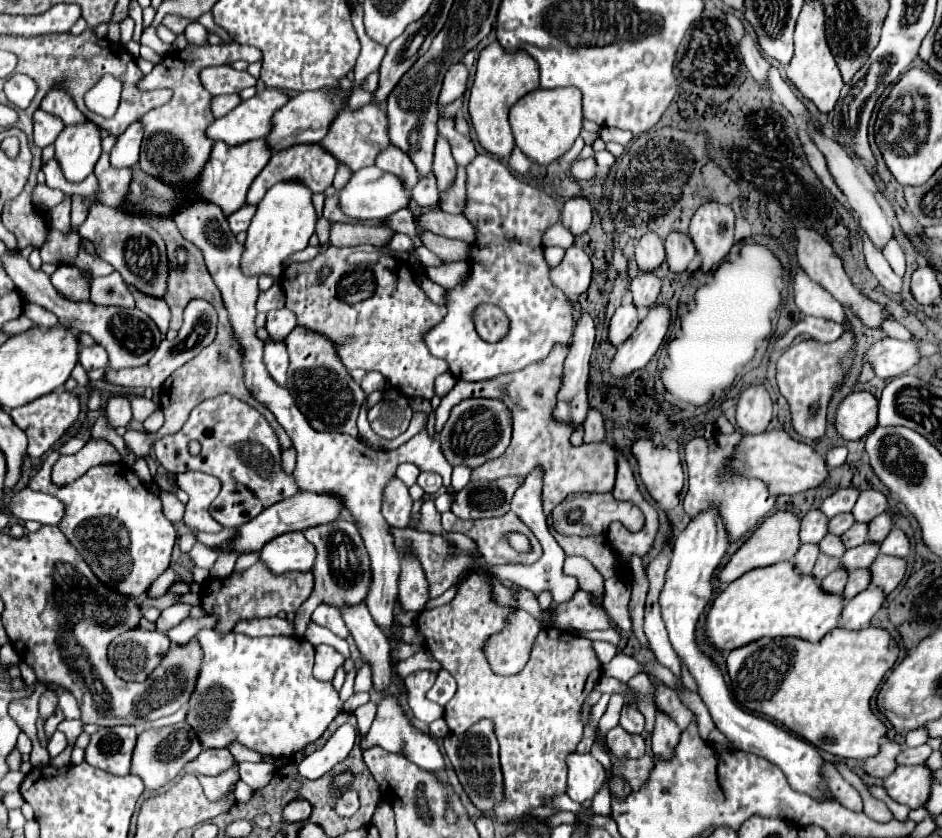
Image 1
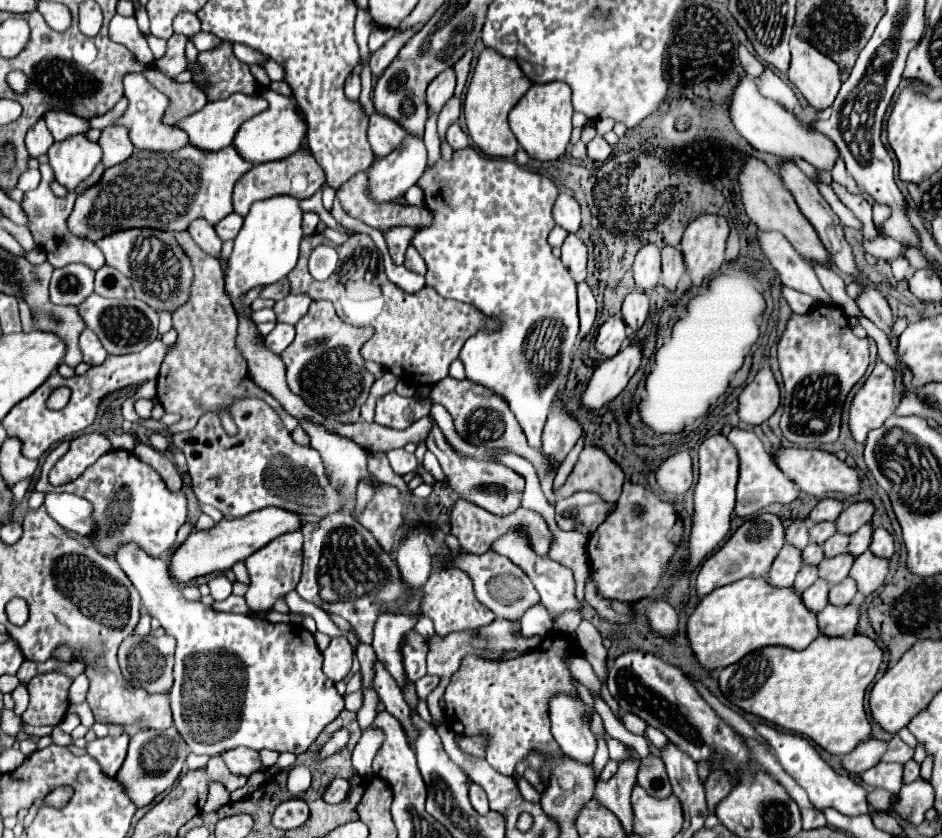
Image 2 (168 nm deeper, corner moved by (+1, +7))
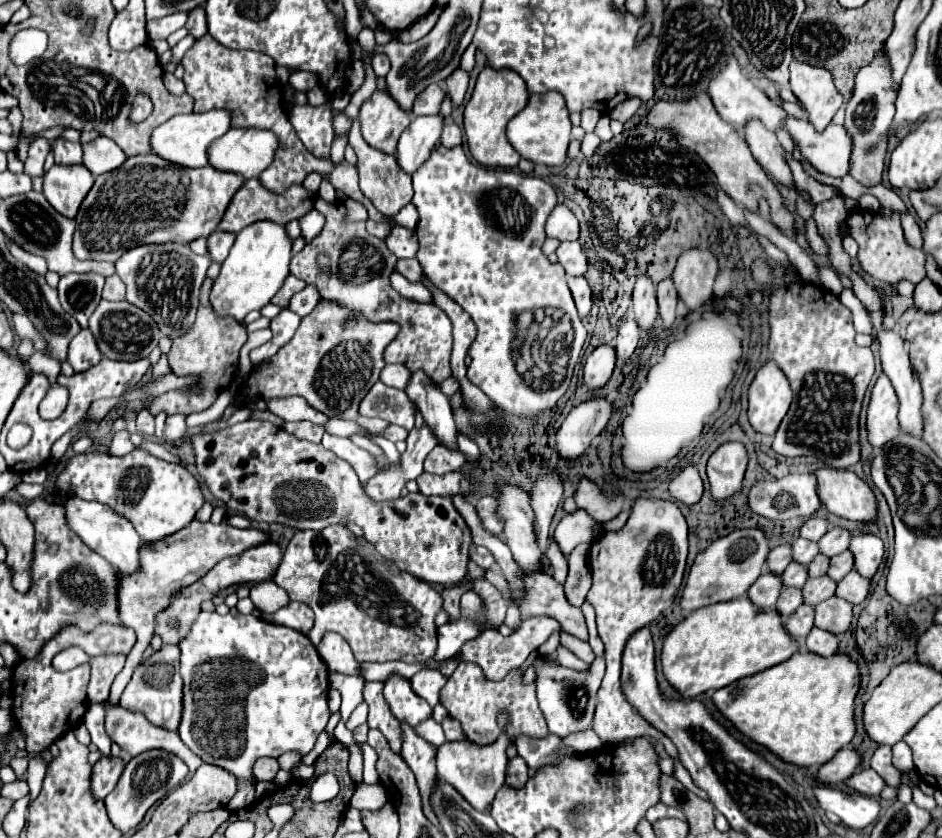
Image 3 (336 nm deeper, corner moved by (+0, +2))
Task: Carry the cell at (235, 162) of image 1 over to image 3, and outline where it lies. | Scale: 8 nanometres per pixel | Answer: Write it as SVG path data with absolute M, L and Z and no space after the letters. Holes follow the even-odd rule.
M157 154L131 156L117 170L95 178L93 188L75 216L77 230L73 254L77 260L115 262L133 246L165 242L189 244L195 238L207 238L217 230L241 184L241 174L223 172L211 164L203 168L185 168L175 166Z

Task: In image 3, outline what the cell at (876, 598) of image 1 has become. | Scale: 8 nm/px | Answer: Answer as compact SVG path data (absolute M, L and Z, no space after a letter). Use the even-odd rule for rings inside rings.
M813 628L809 632L809 638L805 640L805 646L809 652L815 652L819 656L831 656L837 652L839 648L839 638L827 630L821 630L821 628Z

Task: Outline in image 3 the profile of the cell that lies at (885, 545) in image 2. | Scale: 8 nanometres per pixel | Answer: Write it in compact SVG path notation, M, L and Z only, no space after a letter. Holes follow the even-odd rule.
M873 534L855 536L849 550L853 550L853 556L855 556L855 570L867 578L871 578L877 572L885 554L883 540Z

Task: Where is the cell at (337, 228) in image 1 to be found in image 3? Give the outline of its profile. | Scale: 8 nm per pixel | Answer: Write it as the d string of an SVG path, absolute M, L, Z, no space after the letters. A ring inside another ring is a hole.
M401 258L401 260L397 260L395 270L401 272L411 282L419 282L421 280L421 274L423 274L421 272L421 266L419 266L419 262L415 258Z

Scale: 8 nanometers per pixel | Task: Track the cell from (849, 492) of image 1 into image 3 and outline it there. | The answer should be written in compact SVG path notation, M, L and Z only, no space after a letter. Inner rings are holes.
M813 516L809 518L803 526L801 526L801 536L809 538L809 540L821 540L821 536L829 530L829 520L821 518L821 516Z

